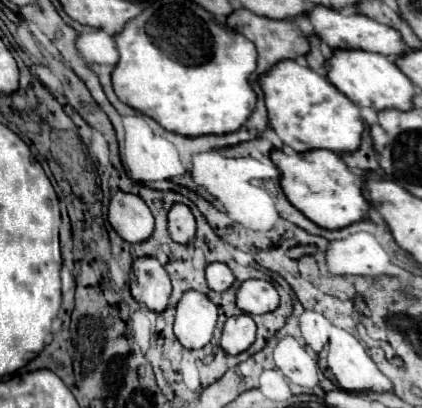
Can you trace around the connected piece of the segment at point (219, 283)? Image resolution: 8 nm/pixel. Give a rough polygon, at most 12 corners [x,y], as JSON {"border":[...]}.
{"border":[[227,264],[207,266],[211,290],[225,292],[235,274]]}

